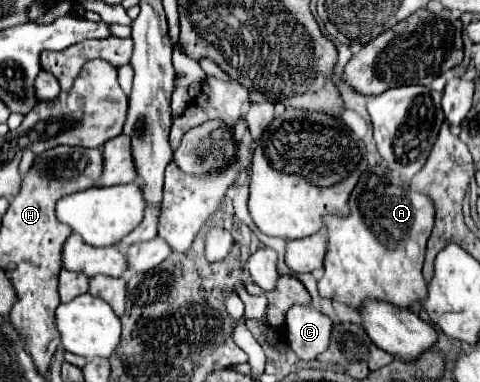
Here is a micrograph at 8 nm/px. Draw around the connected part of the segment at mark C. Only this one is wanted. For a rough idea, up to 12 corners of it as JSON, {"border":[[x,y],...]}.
{"border":[[308,305],[286,315],[288,343],[302,361],[330,345],[332,321]]}

